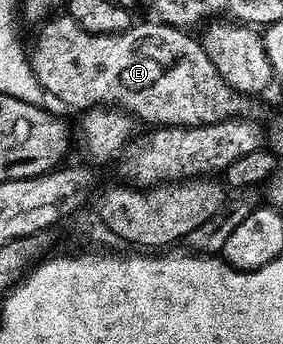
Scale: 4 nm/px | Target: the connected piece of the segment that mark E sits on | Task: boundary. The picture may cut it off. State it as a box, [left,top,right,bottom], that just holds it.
[29,16,244,127]

